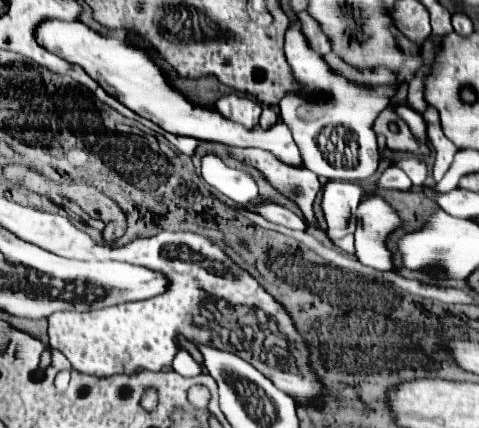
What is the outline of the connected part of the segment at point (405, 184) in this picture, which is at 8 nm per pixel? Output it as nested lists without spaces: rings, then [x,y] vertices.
[[[390,165],[390,167],[382,173],[378,185],[384,187],[384,189],[400,189],[400,191],[408,191],[408,189],[412,187],[412,181],[408,179],[408,175],[406,175],[400,167]]]

